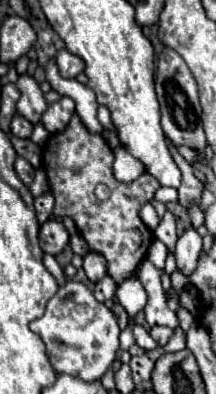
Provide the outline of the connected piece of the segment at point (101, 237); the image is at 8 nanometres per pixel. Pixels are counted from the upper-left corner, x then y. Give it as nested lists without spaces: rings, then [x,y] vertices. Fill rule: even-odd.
[[[77,115],[71,117],[65,131],[55,133],[43,147],[43,169],[49,179],[49,187],[55,195],[55,217],[69,215],[91,251],[105,255],[109,275],[121,283],[135,273],[137,265],[147,257],[147,249],[153,241],[153,233],[139,219],[141,205],[153,199],[159,183],[153,175],[141,175],[131,183],[117,181],[113,177],[113,151],[101,135],[89,133]],[[103,183],[111,189],[107,201],[95,197],[95,187]]]

